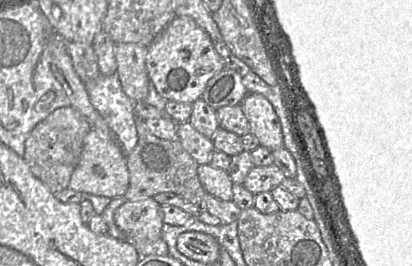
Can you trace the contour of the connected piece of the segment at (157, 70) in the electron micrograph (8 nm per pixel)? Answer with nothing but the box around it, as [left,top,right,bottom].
[146,16,225,104]

